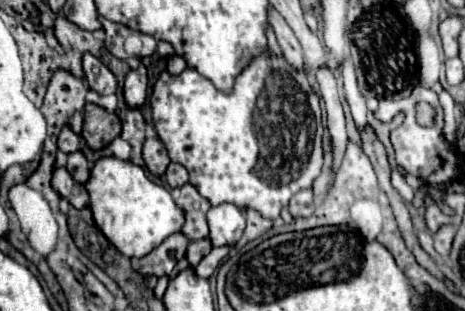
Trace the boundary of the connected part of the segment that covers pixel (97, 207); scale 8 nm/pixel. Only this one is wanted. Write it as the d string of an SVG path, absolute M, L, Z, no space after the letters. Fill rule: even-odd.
M114 156L100 158L90 172L86 190L90 194L90 208L98 228L128 258L150 254L170 234L180 232L184 226L184 210L176 206L172 194L164 186L154 184L144 168L132 162Z

